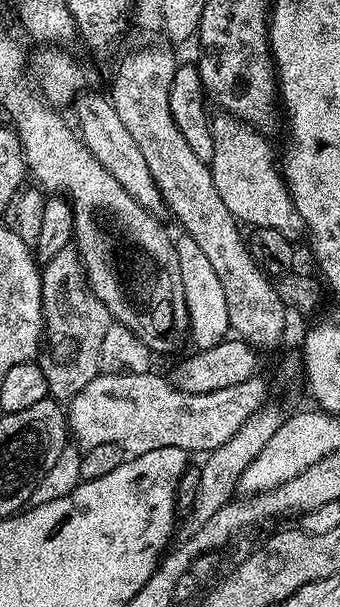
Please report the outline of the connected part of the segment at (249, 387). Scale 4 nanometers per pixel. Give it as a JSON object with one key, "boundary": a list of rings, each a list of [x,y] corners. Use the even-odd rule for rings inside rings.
{"boundary":[[[125,370],[118,374],[96,376],[66,404],[66,415],[76,416],[68,420],[71,439],[81,449],[113,444],[132,456],[141,456],[150,450],[162,450],[162,446],[178,446],[190,454],[207,454],[222,446],[256,410],[269,399],[268,384],[254,375],[238,386],[226,386],[226,390],[214,390],[210,394],[186,394],[178,390],[164,377],[151,376],[148,370]]]}

